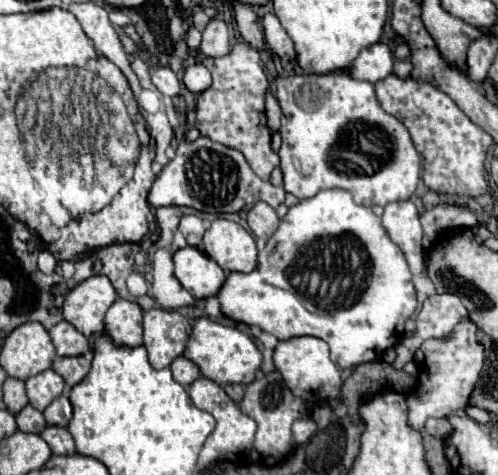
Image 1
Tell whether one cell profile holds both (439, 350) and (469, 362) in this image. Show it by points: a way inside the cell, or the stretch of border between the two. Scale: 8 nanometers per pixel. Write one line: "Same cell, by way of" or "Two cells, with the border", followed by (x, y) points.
Same cell, by way of (463, 364)

